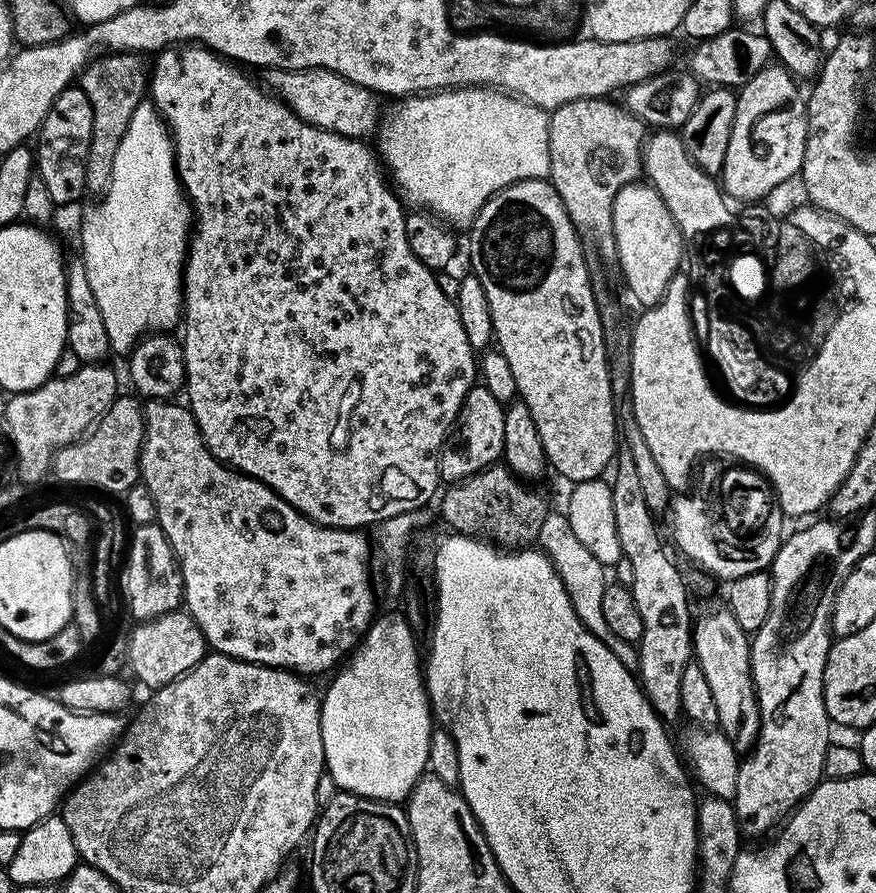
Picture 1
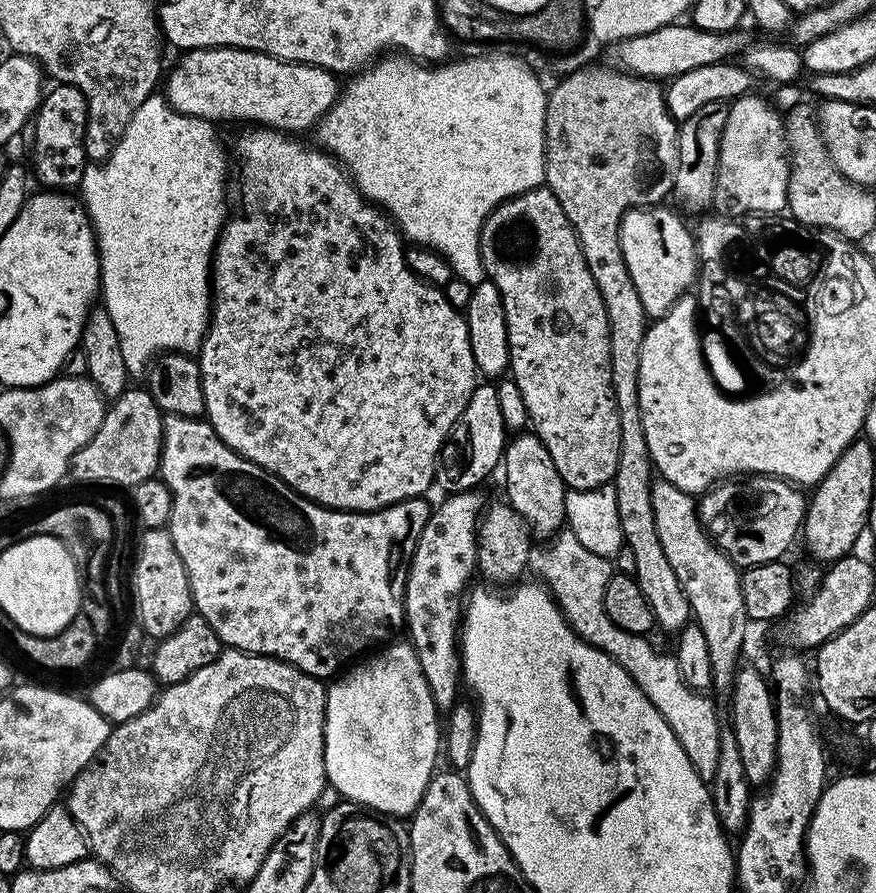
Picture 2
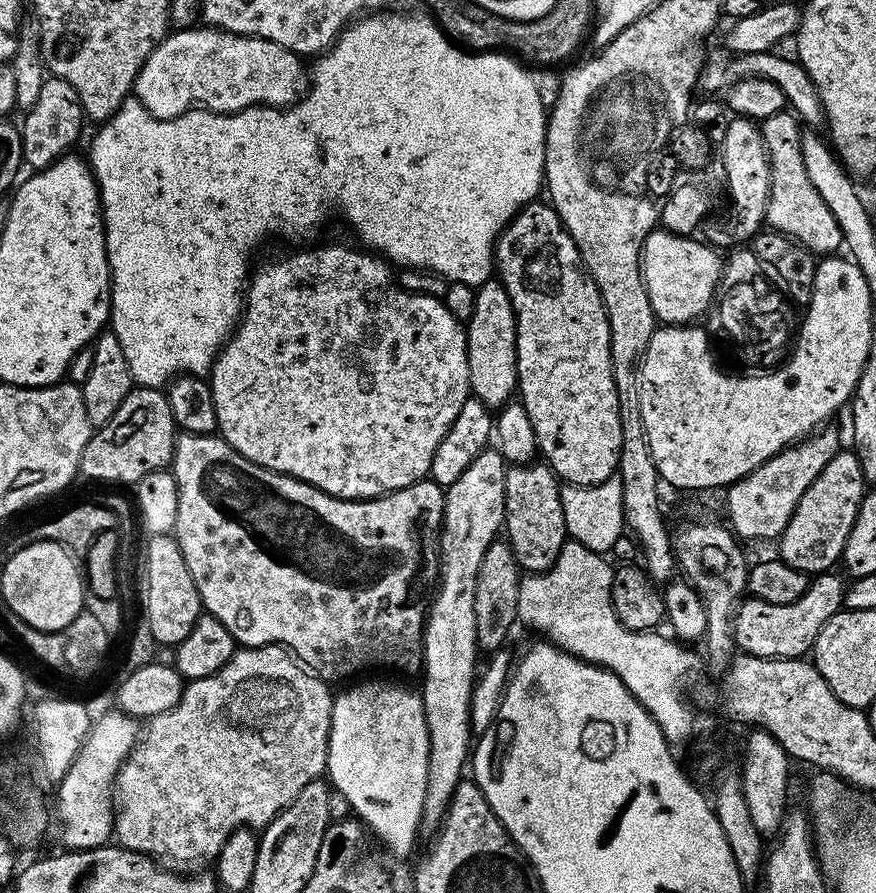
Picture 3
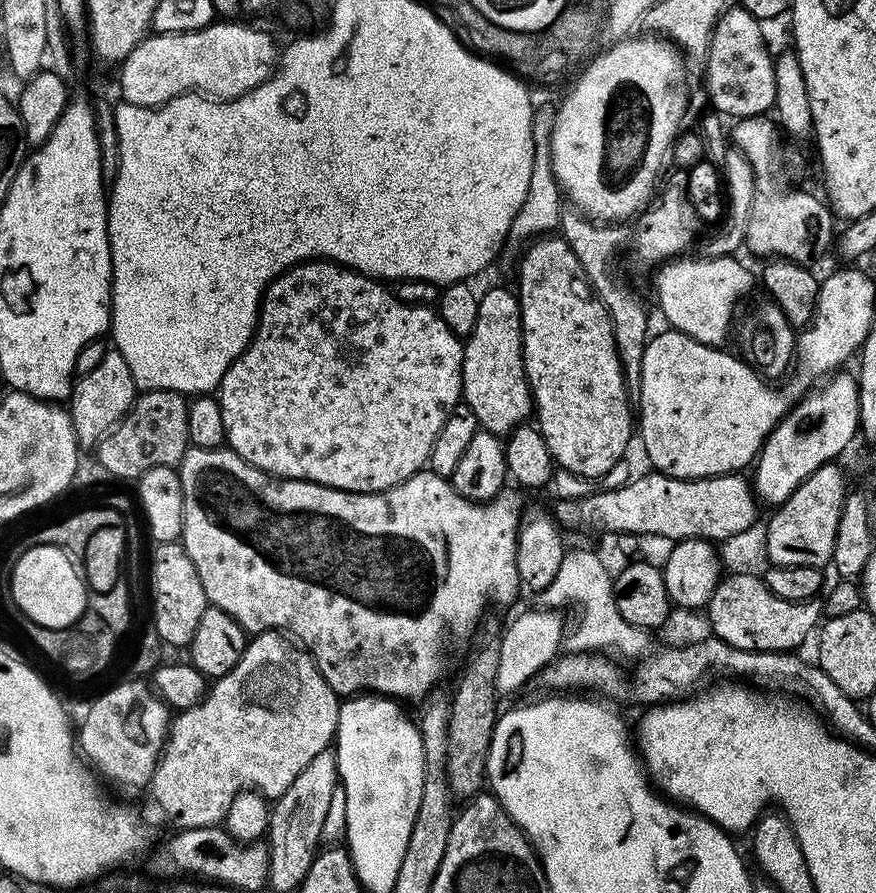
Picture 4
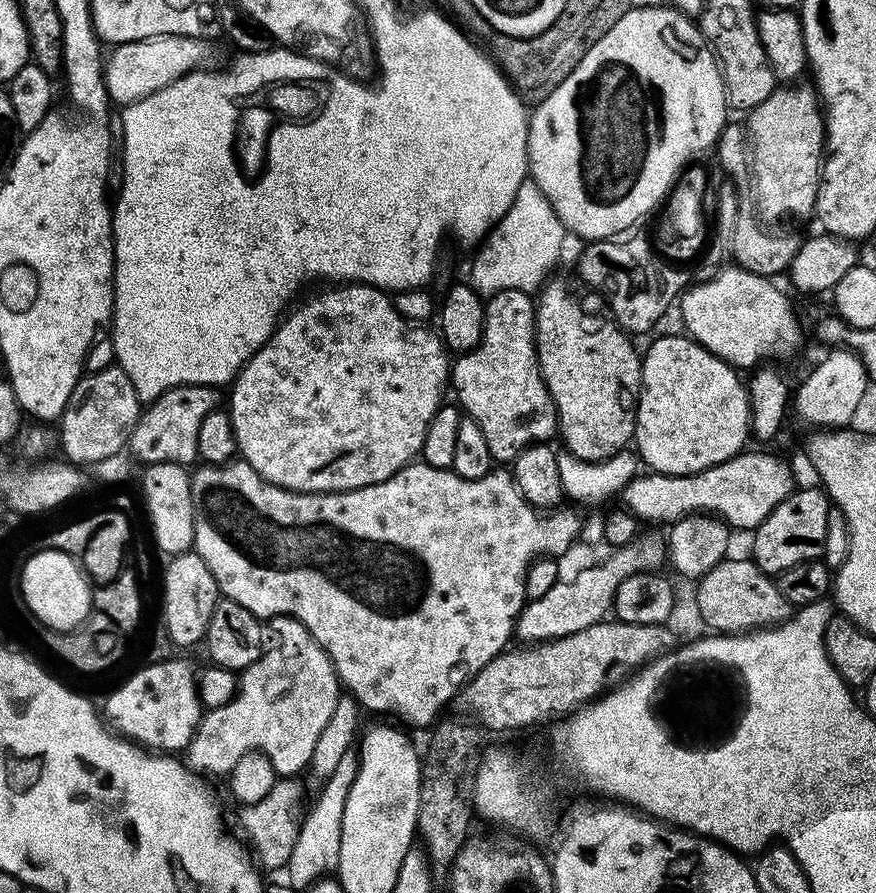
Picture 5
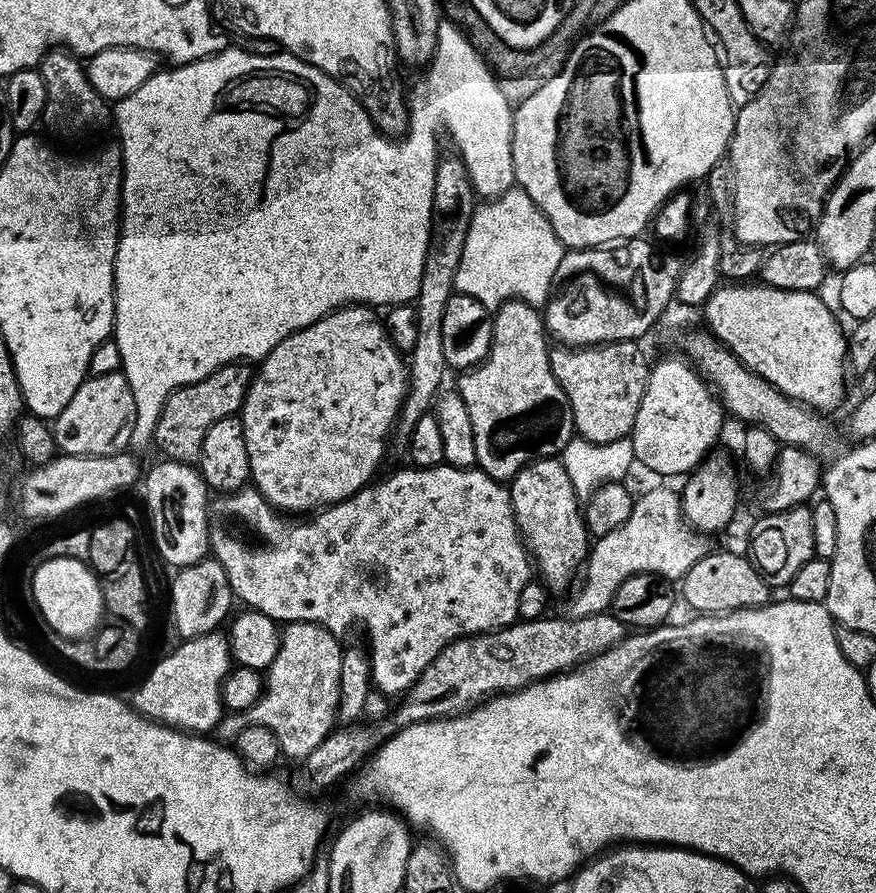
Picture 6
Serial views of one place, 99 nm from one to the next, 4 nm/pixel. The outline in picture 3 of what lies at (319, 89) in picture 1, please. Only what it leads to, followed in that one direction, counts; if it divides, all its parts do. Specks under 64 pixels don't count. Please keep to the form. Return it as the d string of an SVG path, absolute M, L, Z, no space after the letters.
M184 26L179 30L169 31L160 45L150 54L150 58L146 58L142 70L138 72L138 78L134 85L134 96L135 99L142 102L142 106L150 115L159 120L173 120L175 116L180 116L184 112L191 112L195 107L207 108L209 112L241 112L247 108L255 108L257 106L287 108L288 105L296 103L301 96L305 95L310 83L310 76L306 71L306 64L305 68L304 64L305 61L301 57L282 46L278 46L278 42L270 42L257 36L239 36L233 32L222 32L218 28L209 28L207 26Z

